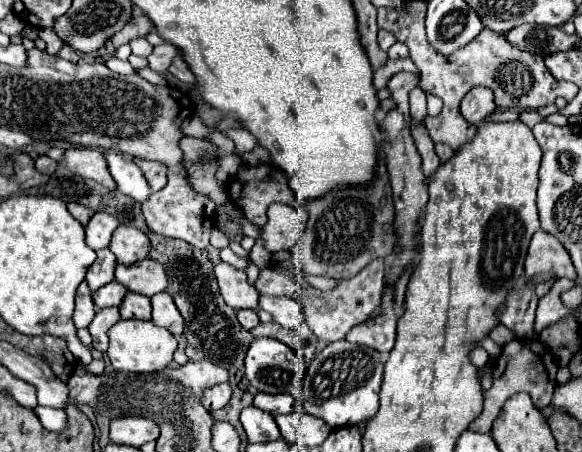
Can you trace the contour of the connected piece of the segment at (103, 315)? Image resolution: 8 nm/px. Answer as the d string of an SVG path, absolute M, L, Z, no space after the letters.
M108 308L108 310L98 310L94 320L90 322L88 330L92 334L92 348L106 352L108 348L108 330L120 320L118 308Z

